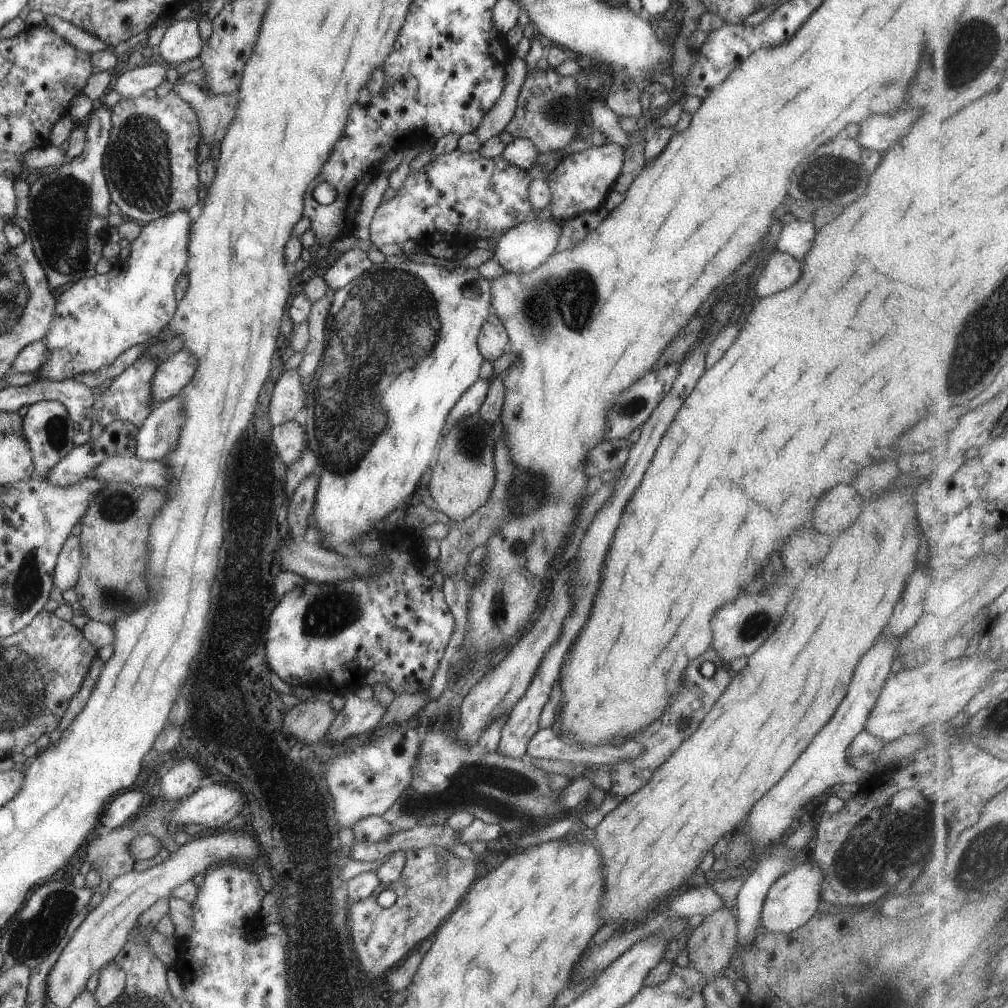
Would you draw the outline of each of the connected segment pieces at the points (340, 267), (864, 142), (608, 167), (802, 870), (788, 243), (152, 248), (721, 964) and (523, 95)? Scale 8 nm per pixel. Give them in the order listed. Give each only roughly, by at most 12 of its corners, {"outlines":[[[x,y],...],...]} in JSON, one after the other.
{"outlines":[[[355,247],[324,270],[322,279],[336,291],[372,264]],[[919,108],[867,117],[857,142],[889,150],[921,116]],[[605,143],[564,155],[546,178],[559,222],[600,210],[623,164]],[[815,862],[785,870],[760,914],[769,932],[791,933],[818,908],[824,874]],[[790,217],[775,250],[801,260],[811,248],[811,222]],[[191,218],[142,224],[130,255],[57,296],[38,379],[147,343],[176,309]],[[726,908],[704,916],[685,942],[706,984],[725,970],[736,945]],[[533,68],[504,130],[539,153],[559,151],[581,124],[575,75]]]}

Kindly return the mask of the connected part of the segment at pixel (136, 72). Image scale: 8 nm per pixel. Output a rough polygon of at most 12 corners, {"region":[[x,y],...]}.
{"region":[[167,64],[135,66],[117,77],[120,98],[140,97],[165,79]]}

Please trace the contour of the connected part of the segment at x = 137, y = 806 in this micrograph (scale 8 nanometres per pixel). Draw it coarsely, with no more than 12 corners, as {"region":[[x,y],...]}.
{"region":[[137,790],[117,794],[99,822],[113,830],[141,810]]}

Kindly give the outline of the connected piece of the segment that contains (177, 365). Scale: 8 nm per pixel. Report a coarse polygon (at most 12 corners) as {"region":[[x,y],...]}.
{"region":[[178,350],[156,367],[150,401],[177,394],[195,372],[193,354]]}

